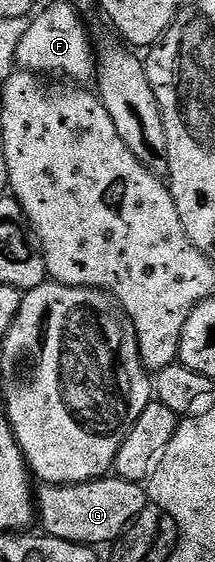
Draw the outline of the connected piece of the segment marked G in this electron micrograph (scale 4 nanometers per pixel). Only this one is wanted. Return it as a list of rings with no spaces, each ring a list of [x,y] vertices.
[[[104,476],[87,483],[42,485],[35,494],[37,518],[46,535],[90,546],[113,543],[148,503],[148,491],[142,483],[118,476]]]

